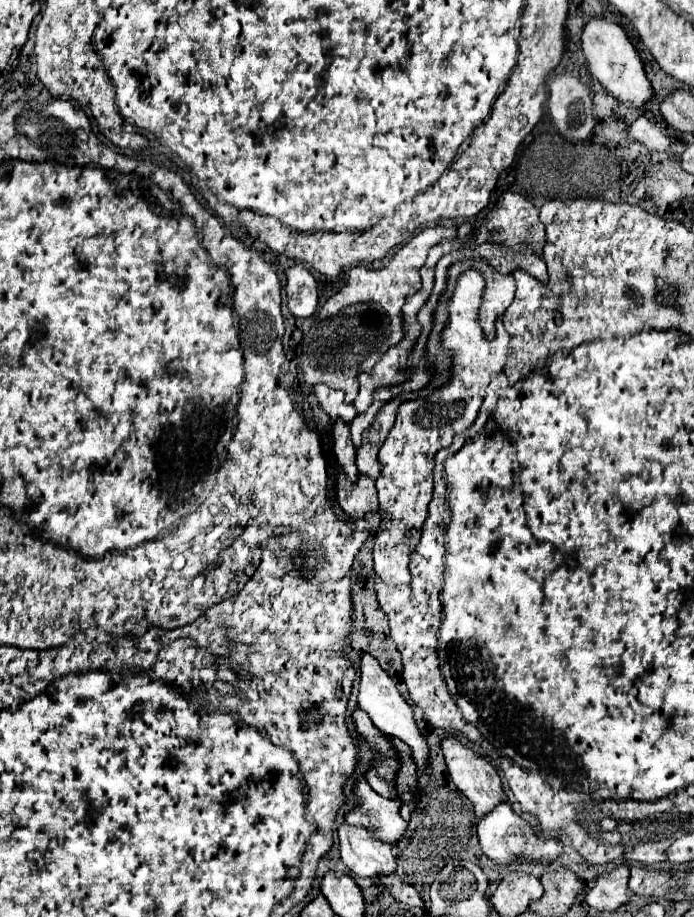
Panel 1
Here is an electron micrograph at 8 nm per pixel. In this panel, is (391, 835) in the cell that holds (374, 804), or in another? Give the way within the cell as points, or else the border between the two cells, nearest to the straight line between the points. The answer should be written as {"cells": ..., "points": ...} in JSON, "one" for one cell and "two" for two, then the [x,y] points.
{"cells":"one","points":[[384,818]]}

